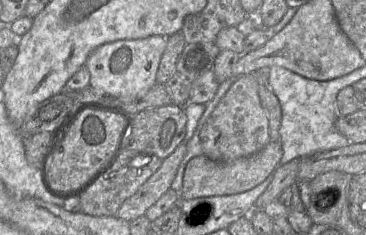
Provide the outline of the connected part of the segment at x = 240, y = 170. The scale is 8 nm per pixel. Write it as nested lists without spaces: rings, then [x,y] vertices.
[[[270,141],[258,153],[230,162],[216,162],[204,155],[192,158],[186,165],[180,198],[190,200],[207,196],[233,195],[253,189],[273,174],[281,164],[281,143]]]

